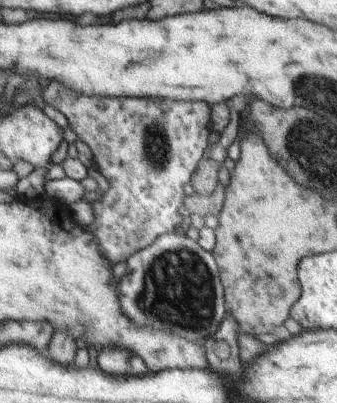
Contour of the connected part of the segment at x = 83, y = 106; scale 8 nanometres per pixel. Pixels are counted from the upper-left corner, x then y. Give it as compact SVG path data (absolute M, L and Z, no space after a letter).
M50 81L41 90L41 98L46 105L60 111L69 128L77 139L83 141L92 154L92 166L102 174L108 182L108 189L103 191L100 199L92 201L92 223L89 224L90 233L94 233L96 245L102 249L106 261L110 266L118 261L126 261L138 249L146 248L162 234L176 231L174 227L182 221L180 219L180 205L184 197L184 185L193 177L196 163L203 159L206 139L208 139L208 121L210 121L210 107L204 101L166 101L166 99L128 99L128 97L86 97L84 94L74 93L69 87Z

